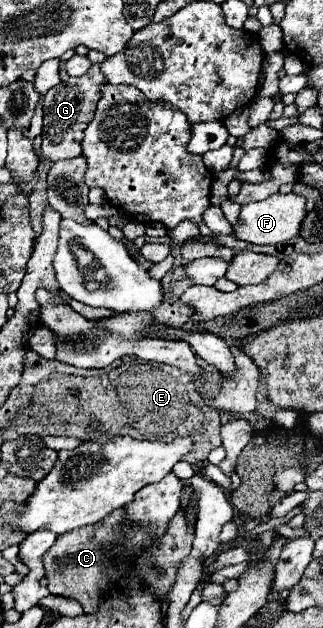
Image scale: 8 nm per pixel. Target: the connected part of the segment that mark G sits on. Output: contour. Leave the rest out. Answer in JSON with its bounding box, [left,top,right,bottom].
[42,64,106,162]

